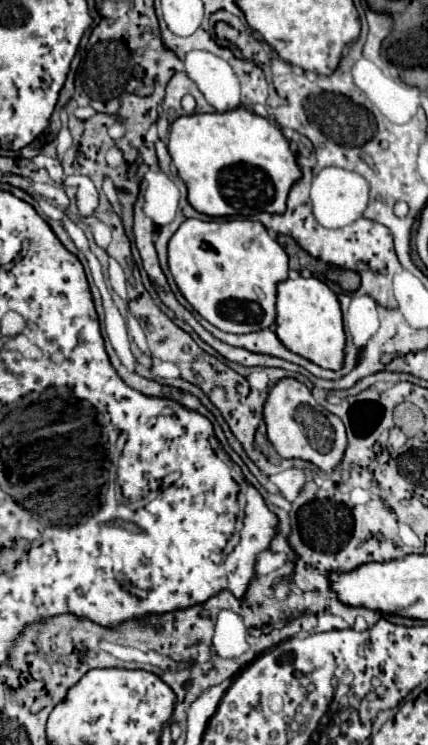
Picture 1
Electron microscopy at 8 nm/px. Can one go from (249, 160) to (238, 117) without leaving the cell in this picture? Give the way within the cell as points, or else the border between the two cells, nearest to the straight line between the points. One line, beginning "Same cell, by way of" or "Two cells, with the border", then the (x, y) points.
Same cell, by way of (241, 139)

